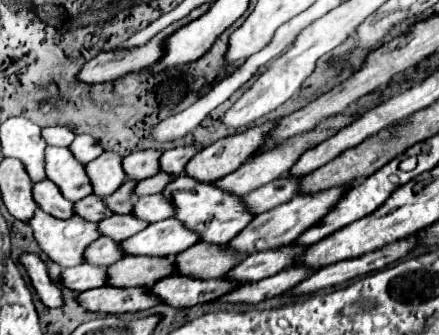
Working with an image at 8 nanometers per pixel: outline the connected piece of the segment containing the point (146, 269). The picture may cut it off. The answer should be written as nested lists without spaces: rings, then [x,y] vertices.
[[[124,257],[106,271],[108,287],[152,287],[156,281],[174,273],[174,257]]]

